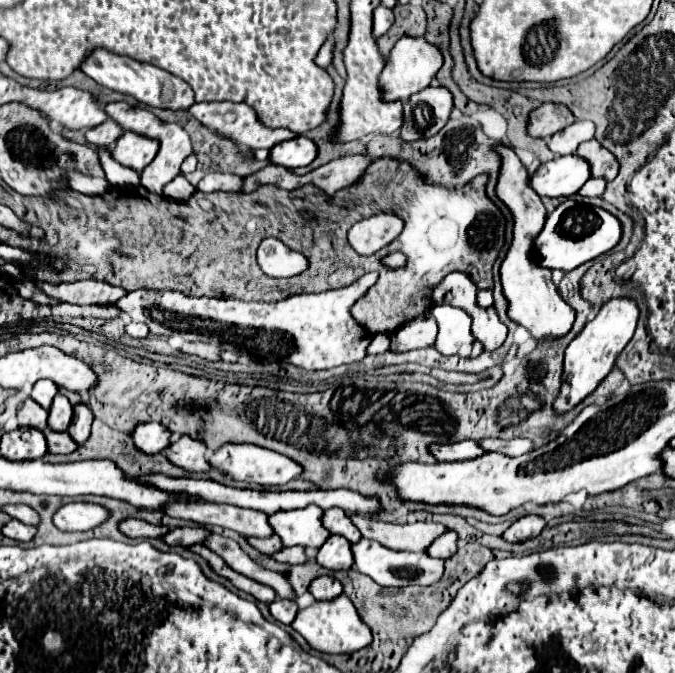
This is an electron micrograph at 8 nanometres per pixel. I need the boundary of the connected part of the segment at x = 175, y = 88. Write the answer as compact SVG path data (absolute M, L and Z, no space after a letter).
M104 48L92 50L80 64L80 70L88 74L92 80L96 80L100 86L134 96L138 102L154 106L154 108L170 108L170 110L188 110L194 104L192 88L178 76L172 76L166 70L136 62L128 56L118 56L114 52L108 52Z

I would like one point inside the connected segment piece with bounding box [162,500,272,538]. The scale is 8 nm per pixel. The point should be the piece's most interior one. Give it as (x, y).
(247, 522)

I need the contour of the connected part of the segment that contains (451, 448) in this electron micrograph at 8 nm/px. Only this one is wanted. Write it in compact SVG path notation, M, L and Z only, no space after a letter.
M466 440L466 442L454 442L454 444L430 444L430 454L440 462L458 462L458 460L470 460L474 456L482 456L482 448L478 448L478 442Z

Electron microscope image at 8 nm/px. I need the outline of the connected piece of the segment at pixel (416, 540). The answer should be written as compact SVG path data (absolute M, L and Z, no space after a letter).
M352 514L350 520L360 530L364 538L378 540L390 550L424 552L434 538L438 538L448 528L434 522L414 522L414 524L388 524L380 520L370 520L368 516Z

